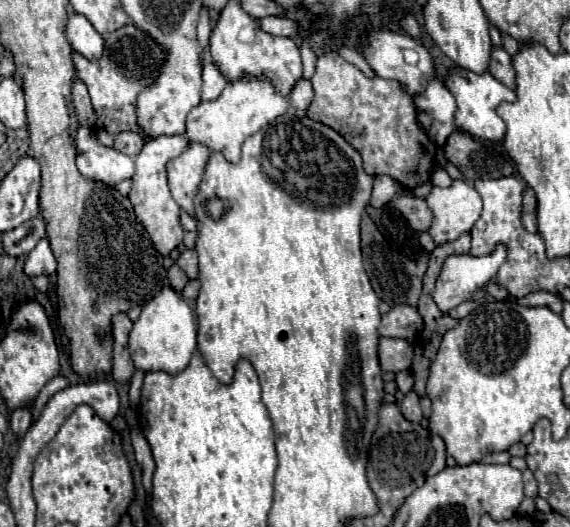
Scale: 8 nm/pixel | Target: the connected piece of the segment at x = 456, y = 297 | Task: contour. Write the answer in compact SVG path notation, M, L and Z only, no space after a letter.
M497 246L493 254L483 258L473 258L469 254L449 256L433 290L433 300L439 310L449 312L471 298L481 286L491 282L499 266L505 262L505 256L503 246Z

